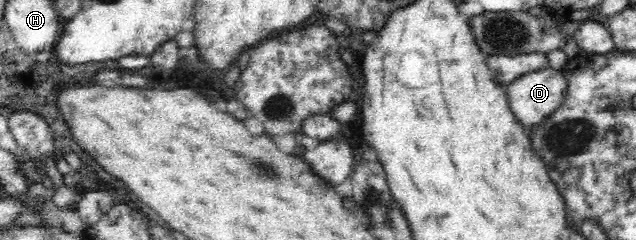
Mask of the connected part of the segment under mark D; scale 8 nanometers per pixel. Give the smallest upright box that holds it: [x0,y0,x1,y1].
[507,67,568,132]

